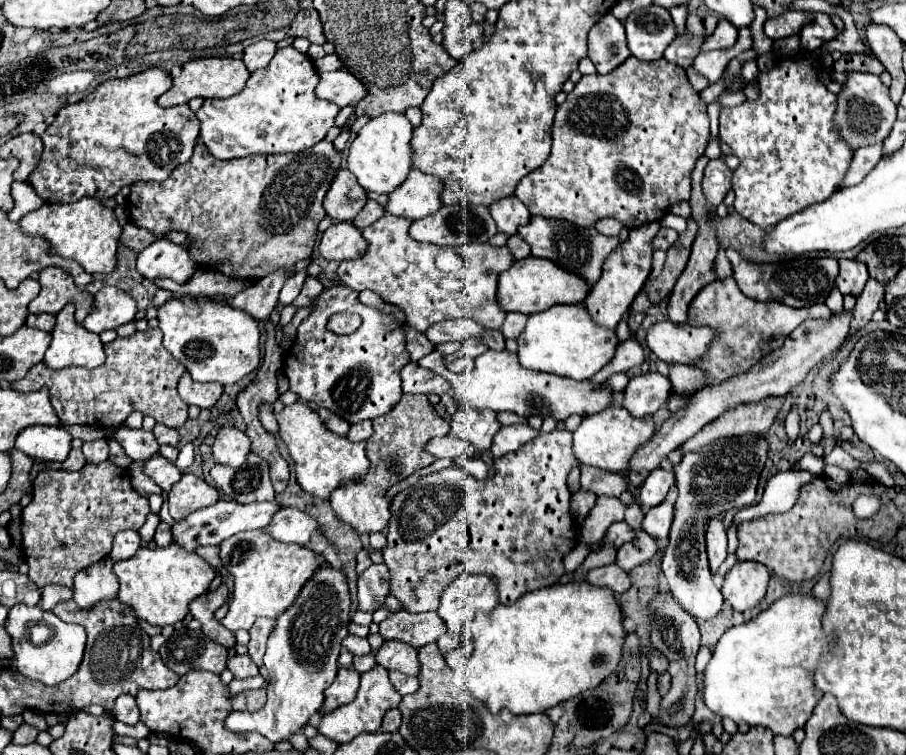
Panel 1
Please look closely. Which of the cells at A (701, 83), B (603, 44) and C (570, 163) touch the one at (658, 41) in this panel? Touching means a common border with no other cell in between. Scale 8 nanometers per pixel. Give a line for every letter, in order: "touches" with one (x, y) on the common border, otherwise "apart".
A: apart
B: touches (626, 38)
C: touches (646, 60)

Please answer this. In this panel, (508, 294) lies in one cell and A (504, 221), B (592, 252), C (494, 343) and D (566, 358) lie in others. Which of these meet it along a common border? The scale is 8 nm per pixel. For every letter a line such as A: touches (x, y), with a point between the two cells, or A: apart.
A: apart
B: touches (563, 267)
C: apart
D: touches (553, 305)

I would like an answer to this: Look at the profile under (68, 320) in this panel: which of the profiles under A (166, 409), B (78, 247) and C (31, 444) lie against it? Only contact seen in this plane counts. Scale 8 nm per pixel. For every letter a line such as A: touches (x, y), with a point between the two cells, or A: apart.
A: touches (78, 366)
B: apart
C: apart

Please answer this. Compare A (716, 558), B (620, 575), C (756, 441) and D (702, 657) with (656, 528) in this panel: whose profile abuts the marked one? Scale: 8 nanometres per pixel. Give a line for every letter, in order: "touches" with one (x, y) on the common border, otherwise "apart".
A: apart
B: apart
C: touches (674, 511)
D: apart

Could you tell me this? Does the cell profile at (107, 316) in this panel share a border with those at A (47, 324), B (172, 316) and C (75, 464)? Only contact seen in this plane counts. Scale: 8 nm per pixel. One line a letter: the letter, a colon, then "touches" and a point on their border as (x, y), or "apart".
A: apart
B: apart
C: apart

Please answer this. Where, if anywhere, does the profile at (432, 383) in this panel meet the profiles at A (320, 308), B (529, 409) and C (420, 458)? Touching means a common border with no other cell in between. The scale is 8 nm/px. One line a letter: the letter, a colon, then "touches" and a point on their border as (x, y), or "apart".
A: touches (400, 377)
B: touches (436, 374)
C: touches (416, 393)

